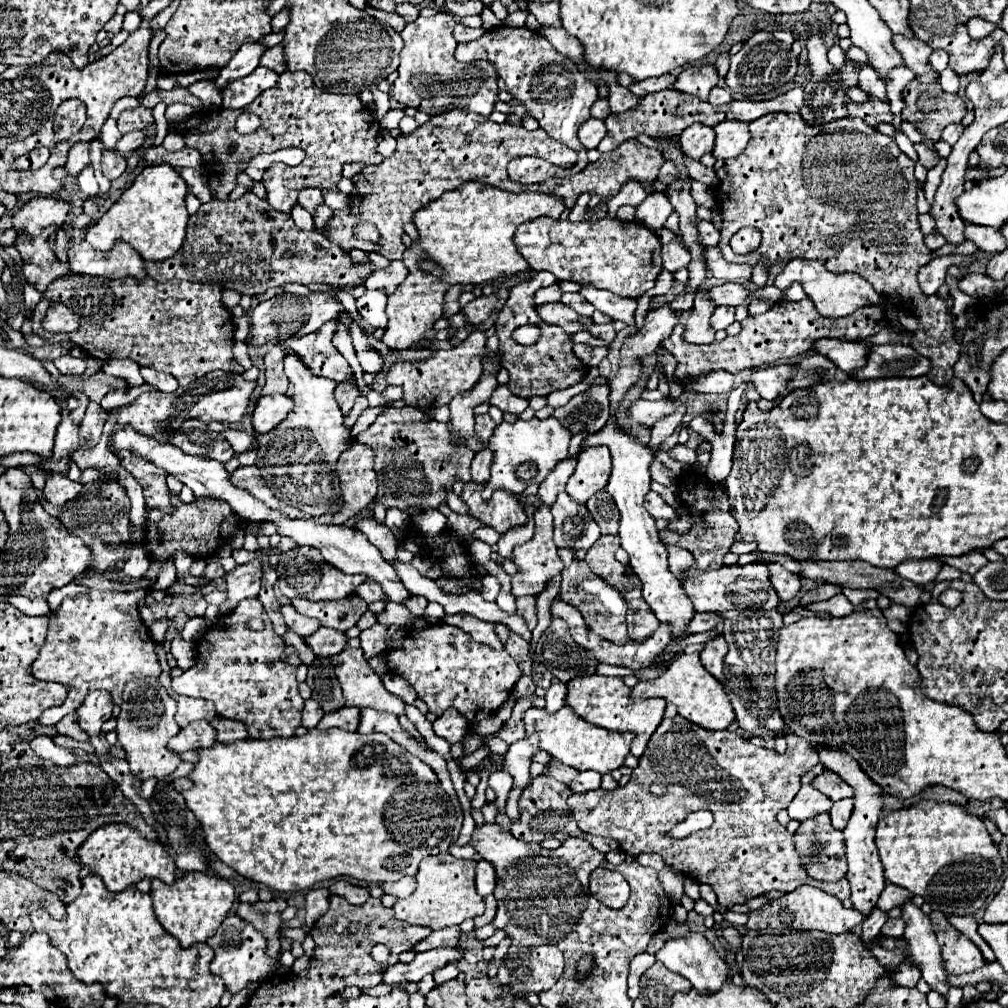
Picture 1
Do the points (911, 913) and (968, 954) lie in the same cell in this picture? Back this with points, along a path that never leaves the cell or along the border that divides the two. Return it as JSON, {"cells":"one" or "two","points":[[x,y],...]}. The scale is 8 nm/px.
{"cells":"two","points":[[929,916],[934,929],[934,934],[936,934],[939,949],[941,949],[943,969],[946,969],[947,974]]}

